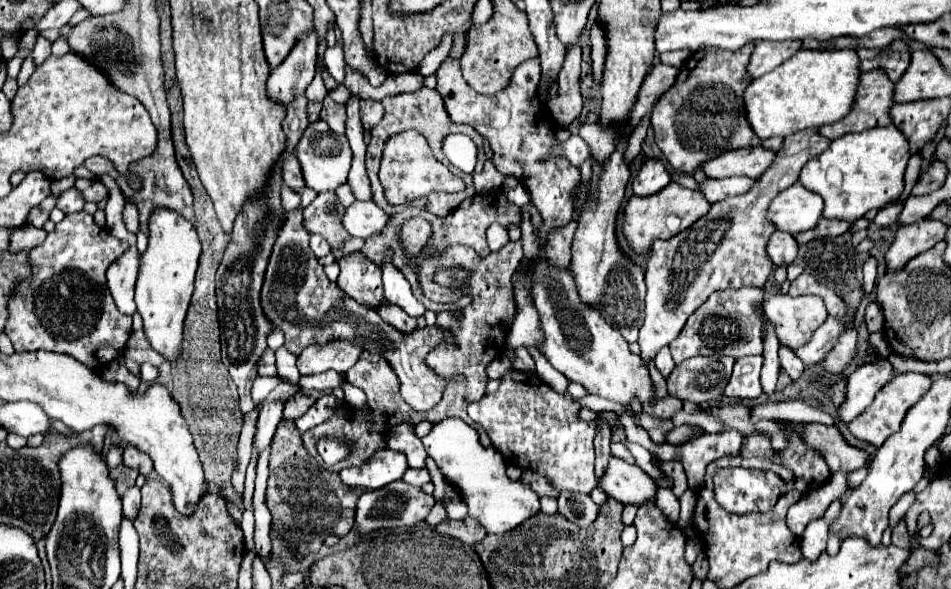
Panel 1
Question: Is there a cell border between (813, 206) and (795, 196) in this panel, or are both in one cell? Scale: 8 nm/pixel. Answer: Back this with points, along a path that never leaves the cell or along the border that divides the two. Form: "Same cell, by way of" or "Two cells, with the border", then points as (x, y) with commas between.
Same cell, by way of (807, 212)

